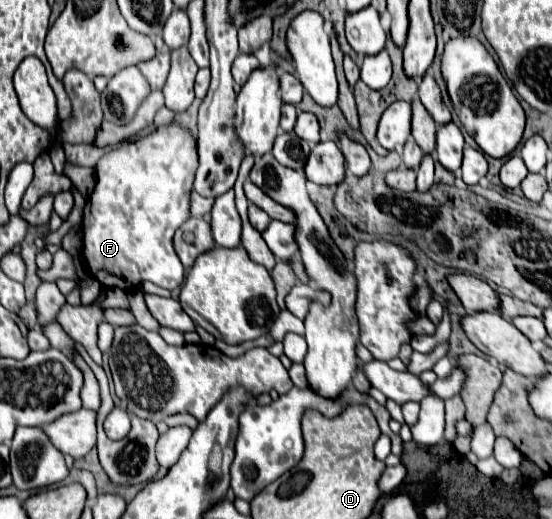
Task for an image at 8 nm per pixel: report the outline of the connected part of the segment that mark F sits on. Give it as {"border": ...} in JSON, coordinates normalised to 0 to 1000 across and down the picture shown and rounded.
{"border":[[[310,233],[306,241],[292,241],[284,245],[281,256],[245,276],[219,279],[179,306],[172,322],[176,353],[150,403],[147,495],[154,499],[161,530],[172,534],[190,557],[212,553],[234,565],[245,557],[245,549],[255,549],[263,541],[274,541],[306,561],[328,553],[335,538],[335,518],[317,487],[313,453],[346,414],[342,395],[346,395],[346,368],[350,368],[357,322],[361,322],[357,272],[346,260],[346,252],[321,233]]]}

